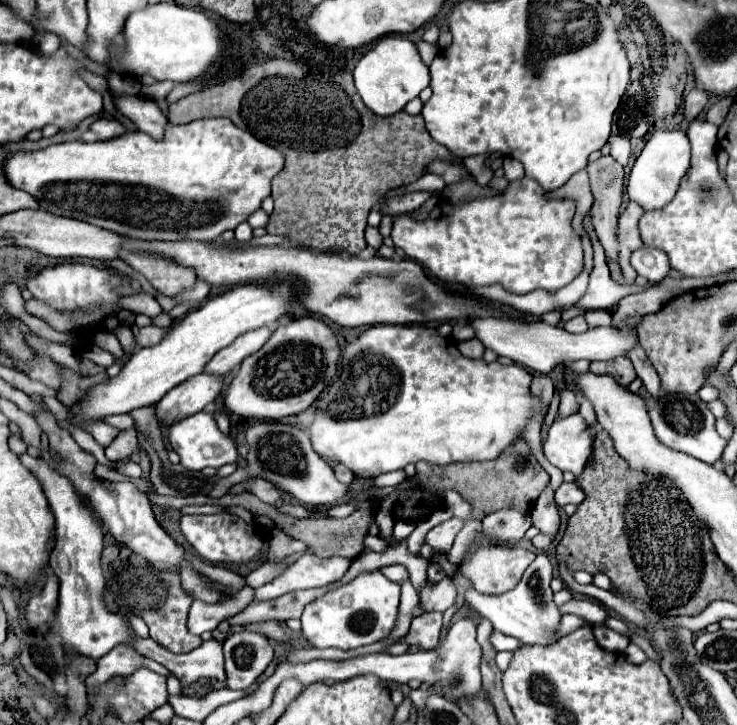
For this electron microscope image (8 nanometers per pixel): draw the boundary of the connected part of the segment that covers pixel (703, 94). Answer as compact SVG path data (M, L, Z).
M693 88L689 94L687 94L687 98L685 98L685 118L687 120L693 120L693 118L697 118L703 110L705 110L705 106L711 102L711 94L707 92L707 90L701 90L701 88Z

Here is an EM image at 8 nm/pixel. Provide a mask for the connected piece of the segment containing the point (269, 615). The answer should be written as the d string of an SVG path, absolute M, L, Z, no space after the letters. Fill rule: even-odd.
M331 584L325 588L313 588L308 590L299 590L296 592L283 594L273 600L265 602L253 602L249 604L243 612L237 616L227 619L230 626L245 626L249 622L265 622L265 620L288 621L289 619L300 619L305 604L323 596L327 590L337 588L339 584ZM301 596L301 598L299 598Z

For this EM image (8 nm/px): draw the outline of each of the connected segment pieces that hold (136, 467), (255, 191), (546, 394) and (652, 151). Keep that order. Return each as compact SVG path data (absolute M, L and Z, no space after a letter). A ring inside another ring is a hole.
M130 458L124 459L121 464L119 464L119 468L117 468L116 471L130 478L139 478L139 476L143 474L140 465L133 462Z
M209 118L183 126L167 124L161 142L145 132L125 132L123 136L105 142L63 142L37 152L11 152L3 170L15 188L35 196L39 206L55 216L83 220L139 240L177 242L183 238L215 240L225 230L235 230L261 208L261 202L267 196L271 196L271 180L281 172L283 164L283 154L273 146L237 128L227 118ZM193 204L203 206L203 216L185 216L187 208Z
M539 374L539 382L533 382L531 390L535 396L543 398L545 402L551 402L551 398L553 398L553 382L547 374Z
M683 130L653 132L641 156L633 164L633 170L629 176L629 188L627 188L629 200L641 204L645 210L663 208L675 196L679 188L679 180L685 176L689 168L689 158L691 158L691 146Z

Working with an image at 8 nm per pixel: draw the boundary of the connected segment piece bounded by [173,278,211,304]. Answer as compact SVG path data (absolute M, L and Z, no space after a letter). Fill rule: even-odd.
M199 280L195 282L195 288L193 290L187 290L187 292L181 292L179 296L175 296L175 304L187 304L187 302L203 302L211 292L211 286L205 284L205 280Z

